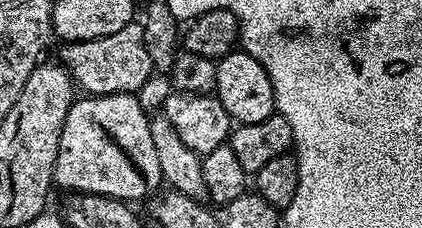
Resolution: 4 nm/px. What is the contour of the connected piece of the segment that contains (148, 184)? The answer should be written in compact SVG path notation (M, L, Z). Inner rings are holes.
M114 92L112 95L80 97L73 102L62 125L56 164L53 167L52 177L57 188L65 187L64 191L68 193L144 201L161 186L158 153L154 150L154 141L148 128L150 119L144 116L144 107L136 98L135 94Z

